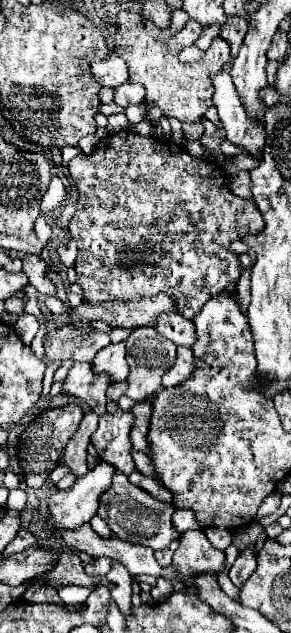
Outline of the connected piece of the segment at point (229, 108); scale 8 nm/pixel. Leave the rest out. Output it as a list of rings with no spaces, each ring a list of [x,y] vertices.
[[[218,71],[212,75],[212,85],[214,85],[214,105],[220,115],[220,123],[226,131],[226,137],[242,145],[246,153],[250,155],[260,155],[260,147],[266,141],[266,131],[264,127],[256,125],[246,117],[246,111],[240,103],[240,97],[236,93],[236,87],[232,83],[232,77],[228,71]]]

